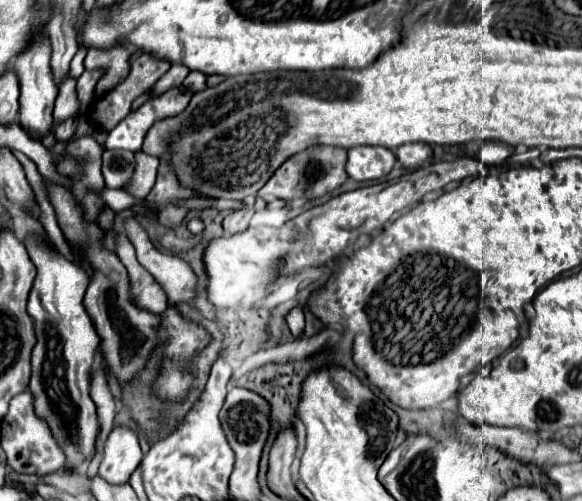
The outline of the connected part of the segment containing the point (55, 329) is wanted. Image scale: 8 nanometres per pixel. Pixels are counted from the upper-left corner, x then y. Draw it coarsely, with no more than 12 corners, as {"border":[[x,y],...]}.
{"border":[[34,239],[38,337],[28,389],[66,449],[94,455],[100,341],[88,275]]}

